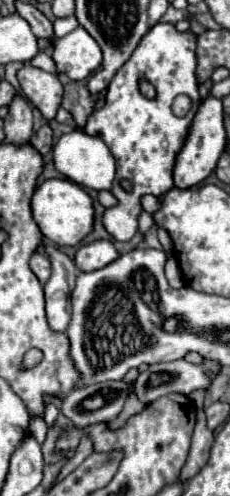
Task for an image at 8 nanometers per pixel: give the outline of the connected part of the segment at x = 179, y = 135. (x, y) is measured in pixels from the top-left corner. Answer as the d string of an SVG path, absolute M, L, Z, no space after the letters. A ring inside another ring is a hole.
M157 23L137 45L131 59L117 71L105 93L105 105L95 109L83 127L87 135L97 135L105 141L111 155L117 161L117 175L113 181L111 193L117 197L117 207L109 207L103 213L103 227L117 241L129 241L139 229L139 215L143 211L143 195L165 195L171 191L173 183L173 165L177 153L183 149L189 135L191 121L201 105L199 83L197 83L197 37L187 31L179 33L173 23ZM147 77L157 95L147 99L139 93L137 79ZM177 95L189 95L193 101L191 111L179 119L171 111L171 103ZM127 179L133 185L131 193L125 193L119 187L119 181Z

